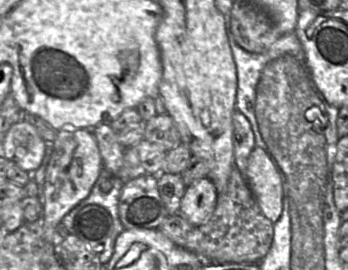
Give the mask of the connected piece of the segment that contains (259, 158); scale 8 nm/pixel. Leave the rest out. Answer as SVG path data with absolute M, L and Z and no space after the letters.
M257 145L250 153L244 177L265 217L276 222L283 208L282 178L269 155Z

